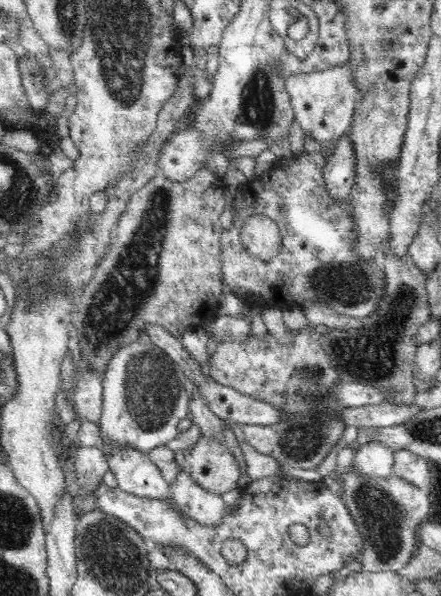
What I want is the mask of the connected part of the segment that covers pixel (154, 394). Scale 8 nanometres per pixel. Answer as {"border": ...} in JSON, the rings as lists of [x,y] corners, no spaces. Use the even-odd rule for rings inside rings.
{"border":[[[135,341],[109,361],[102,379],[103,416],[100,420],[103,436],[114,447],[132,447],[149,453],[153,447],[165,445],[181,434],[177,425],[187,418],[191,399],[187,392],[183,370],[153,343]]]}

